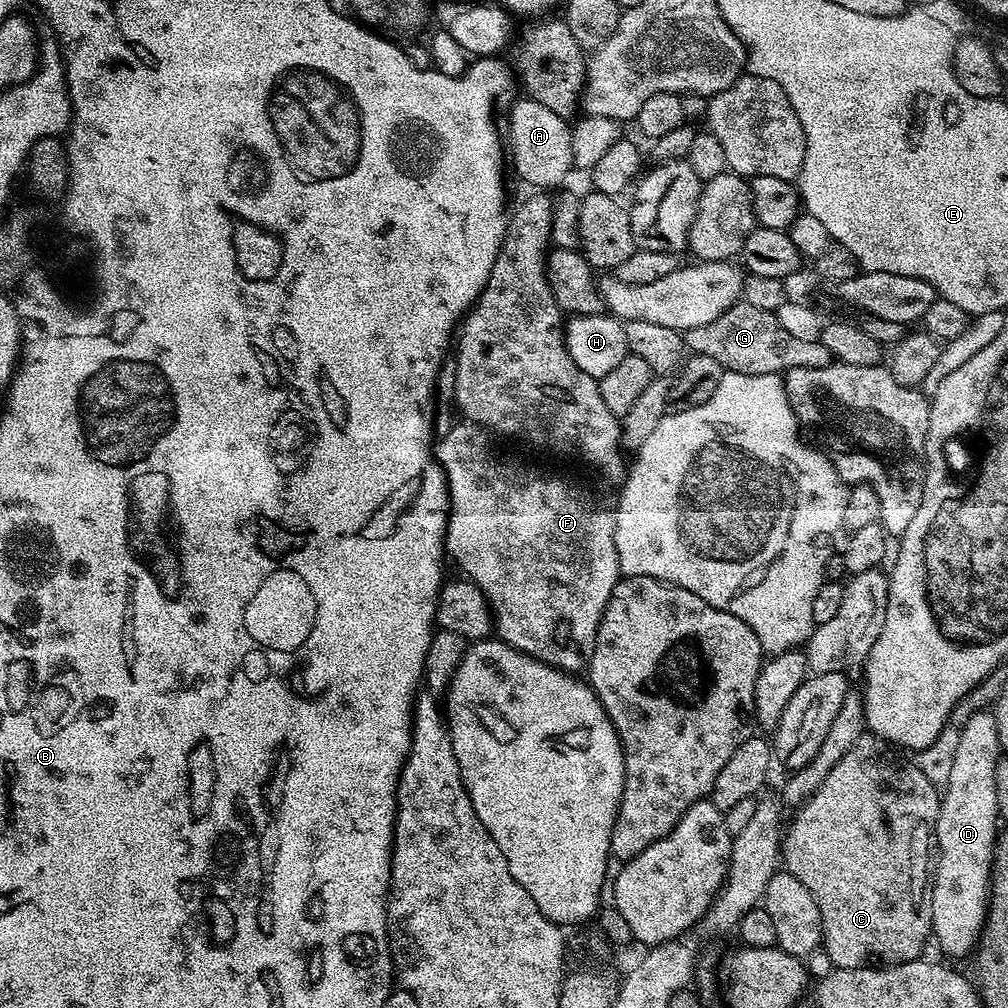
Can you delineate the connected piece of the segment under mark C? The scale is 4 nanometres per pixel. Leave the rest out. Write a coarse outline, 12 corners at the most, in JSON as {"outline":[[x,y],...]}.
{"outline":[[881,736],[782,836],[832,968],[932,936],[941,793]]}

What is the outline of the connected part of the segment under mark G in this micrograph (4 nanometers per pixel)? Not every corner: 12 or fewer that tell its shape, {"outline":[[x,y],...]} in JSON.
{"outline":[[738,302],[689,328],[687,351],[738,374],[833,363],[775,311]]}

